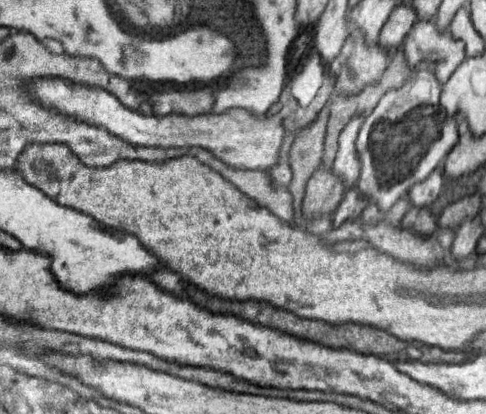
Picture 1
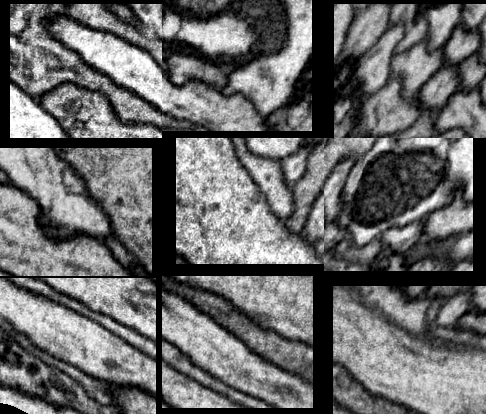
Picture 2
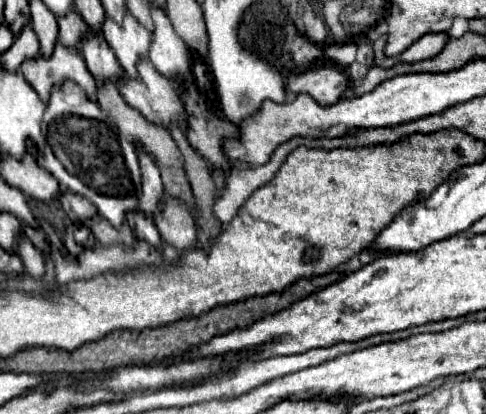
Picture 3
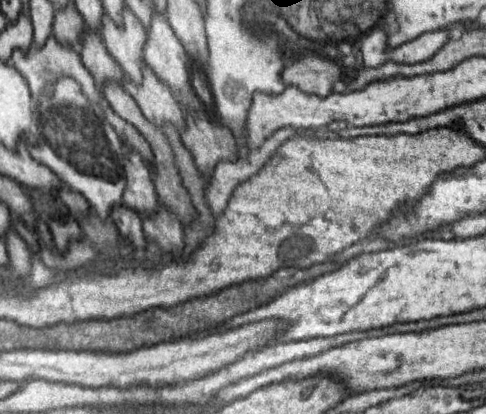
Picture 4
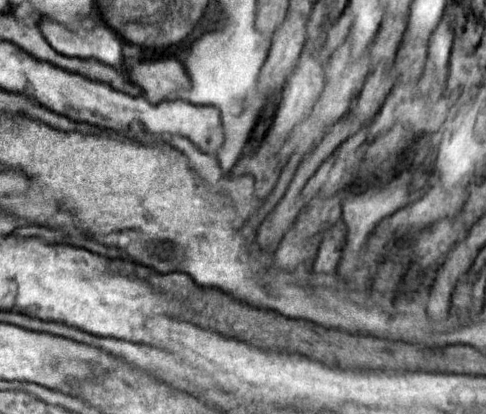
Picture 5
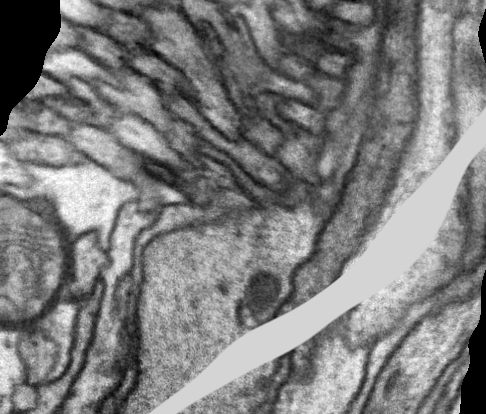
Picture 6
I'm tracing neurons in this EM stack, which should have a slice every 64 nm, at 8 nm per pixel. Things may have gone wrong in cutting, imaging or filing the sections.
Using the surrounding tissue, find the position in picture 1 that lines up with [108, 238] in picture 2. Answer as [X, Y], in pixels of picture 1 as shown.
[137, 260]

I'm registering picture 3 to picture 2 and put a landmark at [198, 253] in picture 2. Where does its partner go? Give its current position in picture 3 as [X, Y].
[284, 279]

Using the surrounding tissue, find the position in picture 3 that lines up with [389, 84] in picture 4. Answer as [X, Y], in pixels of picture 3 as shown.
[400, 84]

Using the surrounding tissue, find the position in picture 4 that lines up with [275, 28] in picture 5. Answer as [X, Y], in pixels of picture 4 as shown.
[201, 13]

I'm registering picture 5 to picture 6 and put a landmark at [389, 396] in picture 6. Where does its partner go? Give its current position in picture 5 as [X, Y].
[81, 365]

